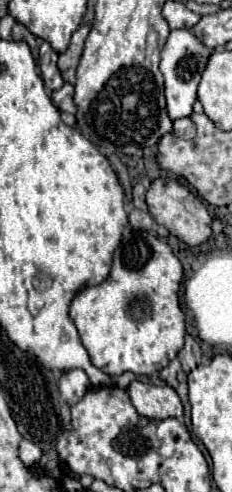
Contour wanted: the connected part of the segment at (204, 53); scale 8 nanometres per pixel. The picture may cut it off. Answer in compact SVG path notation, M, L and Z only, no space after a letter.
M173 29L161 49L161 71L165 77L165 99L167 99L167 111L171 119L191 117L193 103L197 101L197 85L199 79L207 67L207 61L211 57L211 49L189 29Z

